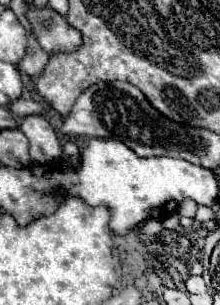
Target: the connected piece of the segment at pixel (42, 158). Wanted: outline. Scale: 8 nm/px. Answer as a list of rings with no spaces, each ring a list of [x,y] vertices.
[[[26,116],[20,124],[20,130],[30,142],[32,164],[50,164],[62,160],[62,146],[56,130],[42,116]]]

